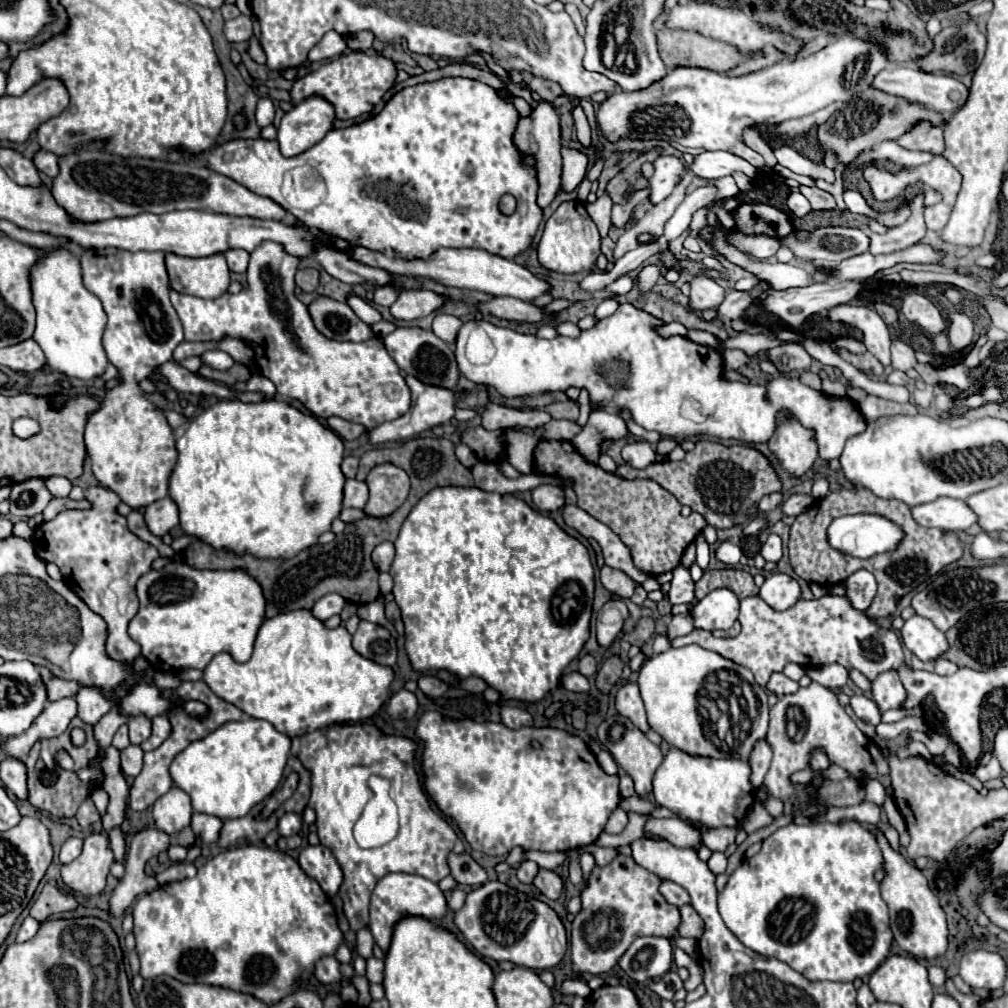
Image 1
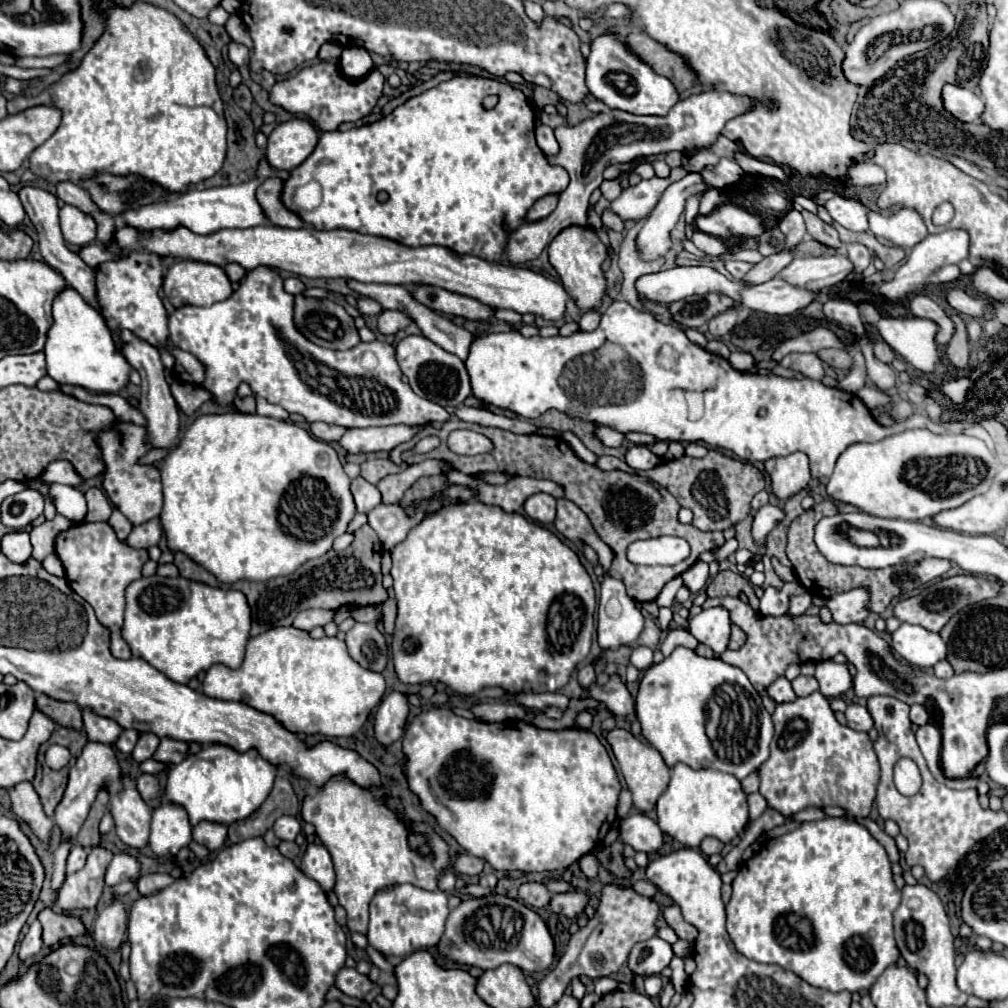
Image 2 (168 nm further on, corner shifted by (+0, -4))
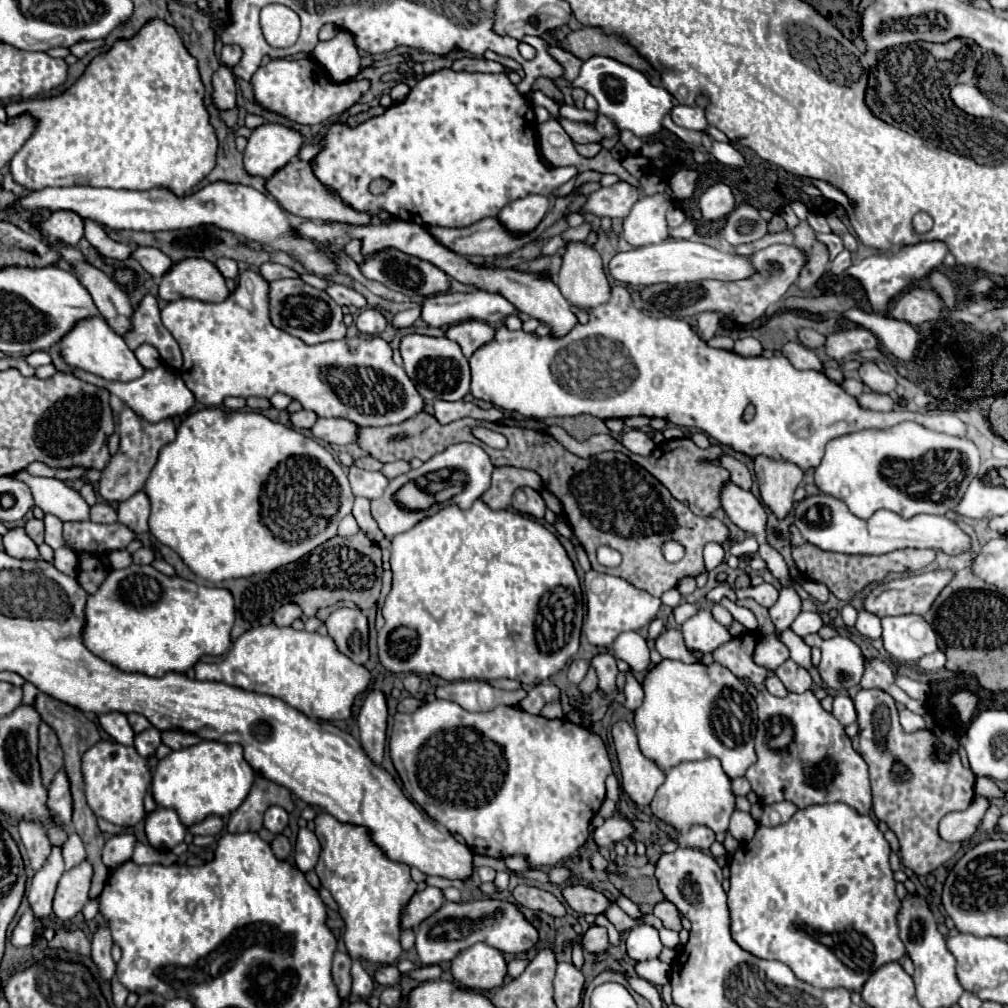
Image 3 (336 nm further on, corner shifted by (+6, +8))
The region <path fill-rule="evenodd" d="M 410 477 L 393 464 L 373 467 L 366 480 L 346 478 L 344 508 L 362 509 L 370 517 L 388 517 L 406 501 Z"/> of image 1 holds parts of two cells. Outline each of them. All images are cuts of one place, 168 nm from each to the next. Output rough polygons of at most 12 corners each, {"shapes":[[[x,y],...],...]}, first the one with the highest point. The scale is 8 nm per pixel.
{"shapes":[[[393,464],[366,476],[370,517],[388,517],[406,501],[410,477]],[[346,478],[344,508],[362,509],[369,500],[366,480]]]}

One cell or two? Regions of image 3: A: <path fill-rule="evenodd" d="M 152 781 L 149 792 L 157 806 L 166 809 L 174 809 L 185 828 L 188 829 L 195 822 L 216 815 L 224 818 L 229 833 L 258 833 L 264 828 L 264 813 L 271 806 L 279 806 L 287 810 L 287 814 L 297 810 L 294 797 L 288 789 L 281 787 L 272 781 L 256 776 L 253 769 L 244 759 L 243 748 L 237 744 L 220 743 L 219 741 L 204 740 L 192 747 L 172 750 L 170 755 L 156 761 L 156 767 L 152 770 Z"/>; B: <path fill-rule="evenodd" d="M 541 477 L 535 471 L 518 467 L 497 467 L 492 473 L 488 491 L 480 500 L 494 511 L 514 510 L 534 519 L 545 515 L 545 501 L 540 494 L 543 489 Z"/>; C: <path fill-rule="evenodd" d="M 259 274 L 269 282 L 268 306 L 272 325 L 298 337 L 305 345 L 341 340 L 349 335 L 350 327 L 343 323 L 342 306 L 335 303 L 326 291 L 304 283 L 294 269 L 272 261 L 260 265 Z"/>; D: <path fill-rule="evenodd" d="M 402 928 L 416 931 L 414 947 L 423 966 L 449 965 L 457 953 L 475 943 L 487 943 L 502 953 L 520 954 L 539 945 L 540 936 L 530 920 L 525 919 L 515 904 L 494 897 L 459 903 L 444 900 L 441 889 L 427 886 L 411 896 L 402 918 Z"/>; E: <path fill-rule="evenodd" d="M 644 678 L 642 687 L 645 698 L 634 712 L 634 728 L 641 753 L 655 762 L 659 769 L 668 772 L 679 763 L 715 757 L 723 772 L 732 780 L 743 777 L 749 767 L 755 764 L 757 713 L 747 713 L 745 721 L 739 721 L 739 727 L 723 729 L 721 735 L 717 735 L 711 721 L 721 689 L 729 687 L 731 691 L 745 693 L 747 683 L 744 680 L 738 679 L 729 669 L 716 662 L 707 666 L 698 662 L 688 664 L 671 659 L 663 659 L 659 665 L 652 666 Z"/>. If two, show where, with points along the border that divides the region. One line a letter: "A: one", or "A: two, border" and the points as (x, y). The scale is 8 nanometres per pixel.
A: two, border (255, 775), (248, 793), (226, 819)
B: two, border (539, 492), (530, 486), (518, 488), (512, 494), (511, 508)
C: two, border (297, 276), (278, 278), (269, 282)
D: two, border (444, 900), (442, 905), (427, 916), (415, 929)
E: one

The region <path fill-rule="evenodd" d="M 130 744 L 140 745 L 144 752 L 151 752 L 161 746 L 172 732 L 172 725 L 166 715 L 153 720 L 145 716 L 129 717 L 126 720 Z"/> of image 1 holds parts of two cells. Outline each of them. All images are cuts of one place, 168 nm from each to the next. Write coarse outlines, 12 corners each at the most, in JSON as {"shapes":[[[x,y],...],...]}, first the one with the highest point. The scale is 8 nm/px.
{"shapes":[[[166,715],[152,720],[152,732],[141,744],[151,752],[161,746],[172,732]],[[145,716],[126,720],[130,744],[140,745],[152,732]]]}

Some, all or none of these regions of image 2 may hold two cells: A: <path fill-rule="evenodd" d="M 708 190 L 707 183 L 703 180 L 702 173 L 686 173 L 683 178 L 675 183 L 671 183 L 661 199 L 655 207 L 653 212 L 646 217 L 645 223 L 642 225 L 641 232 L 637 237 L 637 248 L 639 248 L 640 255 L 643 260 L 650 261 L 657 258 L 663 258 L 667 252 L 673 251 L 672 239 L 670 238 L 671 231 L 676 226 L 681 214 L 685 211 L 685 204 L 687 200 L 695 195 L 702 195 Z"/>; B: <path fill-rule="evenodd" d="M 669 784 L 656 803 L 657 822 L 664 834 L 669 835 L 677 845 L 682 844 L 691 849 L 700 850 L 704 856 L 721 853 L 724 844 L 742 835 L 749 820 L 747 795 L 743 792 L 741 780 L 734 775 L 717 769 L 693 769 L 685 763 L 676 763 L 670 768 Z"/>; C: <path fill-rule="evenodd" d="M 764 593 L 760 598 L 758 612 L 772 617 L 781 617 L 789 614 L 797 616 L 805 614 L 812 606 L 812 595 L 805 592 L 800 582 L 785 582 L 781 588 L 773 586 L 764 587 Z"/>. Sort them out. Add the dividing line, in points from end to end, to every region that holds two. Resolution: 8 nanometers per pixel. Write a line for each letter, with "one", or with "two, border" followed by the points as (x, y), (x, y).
A: one
B: two, border (723, 844), (714, 836), (707, 836), (699, 844), (700, 849)
C: two, border (805, 592), (793, 596), (789, 600), (788, 613)

